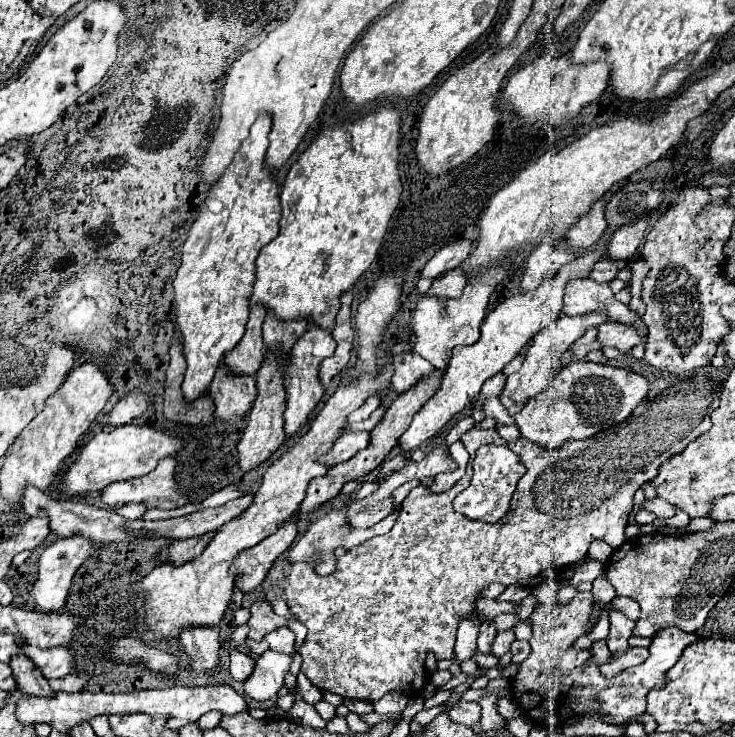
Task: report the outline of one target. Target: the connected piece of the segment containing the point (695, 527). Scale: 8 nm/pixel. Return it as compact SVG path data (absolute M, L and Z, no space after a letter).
M698 517L698 519L690 519L688 527L686 529L680 529L680 531L706 531L706 529L710 529L710 525L714 525L712 519Z

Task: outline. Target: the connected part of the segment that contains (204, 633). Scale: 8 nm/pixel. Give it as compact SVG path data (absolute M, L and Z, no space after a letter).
M216 627L184 629L184 633L180 633L180 643L184 645L186 653L192 657L194 671L208 671L218 665L220 643Z

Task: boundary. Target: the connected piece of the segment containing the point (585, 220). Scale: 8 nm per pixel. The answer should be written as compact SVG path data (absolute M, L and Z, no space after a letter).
M598 199L592 203L590 211L580 217L576 221L576 225L570 229L568 233L568 243L574 249L588 249L594 243L598 243L598 239L604 235L608 223L604 217L604 209L606 209L606 201Z

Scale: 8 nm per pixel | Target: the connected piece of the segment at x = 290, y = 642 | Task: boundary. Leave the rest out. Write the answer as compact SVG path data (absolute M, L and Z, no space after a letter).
M280 627L266 635L266 641L272 651L282 651L292 655L294 653L294 633L288 627Z

